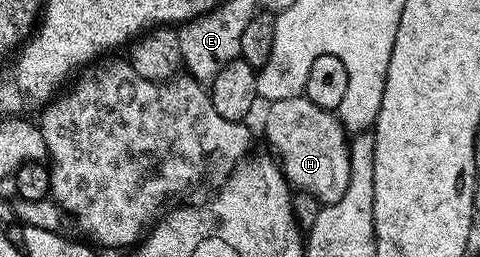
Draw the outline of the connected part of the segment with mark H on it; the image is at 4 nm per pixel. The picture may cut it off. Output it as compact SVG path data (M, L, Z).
M304 95L279 99L266 109L269 110L265 113L265 137L290 186L315 195L322 206L339 200L343 191L347 191L347 179L351 175L350 138L342 118L334 110L311 103Z

